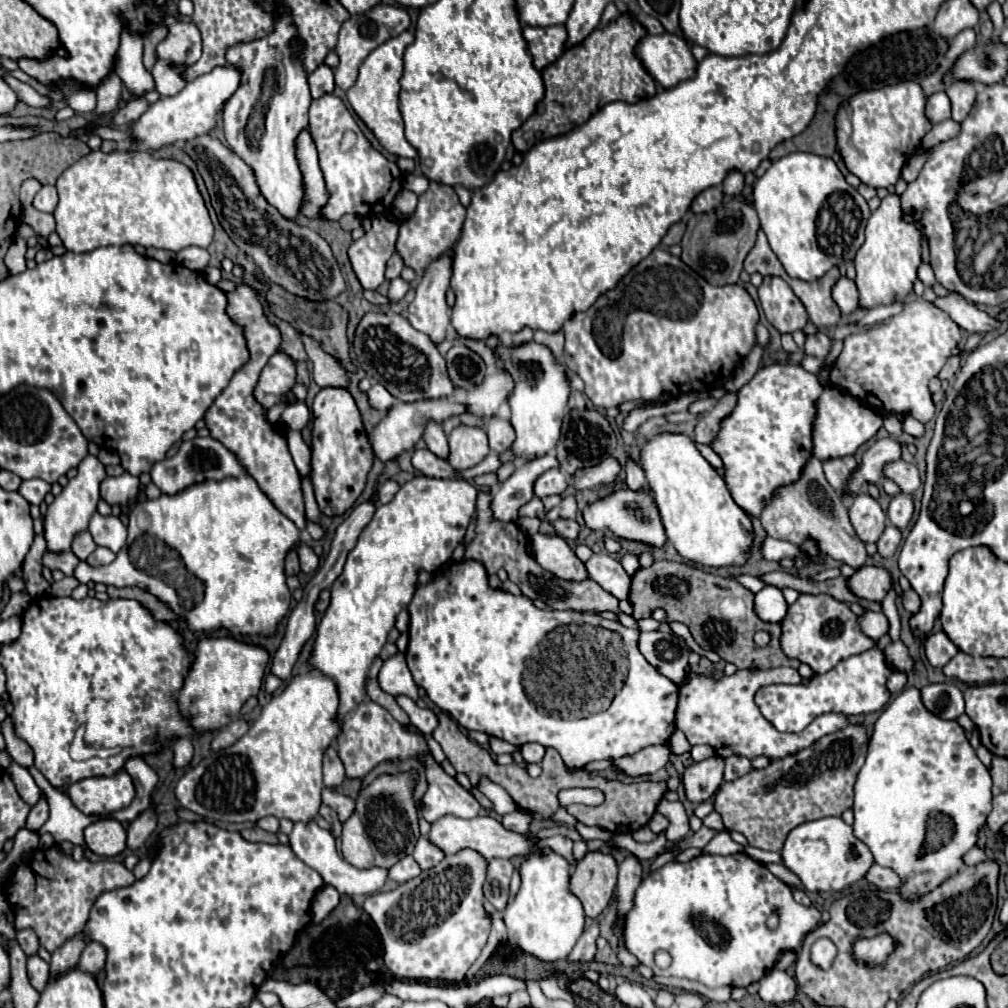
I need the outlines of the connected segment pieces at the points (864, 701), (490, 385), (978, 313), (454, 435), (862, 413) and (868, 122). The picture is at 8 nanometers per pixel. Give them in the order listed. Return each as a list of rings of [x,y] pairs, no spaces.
[[[873,646],[867,652],[855,654],[853,658],[841,660],[833,670],[825,674],[815,674],[809,678],[807,684],[769,684],[757,690],[755,702],[761,714],[779,730],[779,732],[801,732],[813,718],[829,712],[837,714],[871,714],[877,710],[883,710],[883,706],[889,702],[891,694],[885,686],[887,676],[891,674],[891,668],[885,662],[883,652]]]
[[[497,370],[495,374],[487,376],[481,386],[475,386],[467,392],[465,402],[469,406],[469,412],[479,418],[491,418],[497,416],[501,404],[507,402],[507,396],[513,388],[513,380],[507,372]]]
[[[951,292],[947,296],[939,296],[933,304],[937,308],[941,308],[957,326],[967,330],[969,334],[973,334],[973,332],[985,334],[985,332],[991,332],[999,326],[997,320],[993,320],[987,312],[979,310],[973,302],[959,296],[957,292]]]
[[[459,424],[449,434],[449,448],[451,448],[451,454],[447,460],[453,468],[459,468],[459,470],[471,468],[489,454],[487,434],[479,426]]]
[[[825,386],[817,400],[817,416],[813,422],[813,456],[819,460],[839,458],[853,454],[861,444],[871,440],[883,426],[883,416],[877,410],[867,408],[863,402],[851,398],[845,390],[835,386]]]
[[[899,82],[897,86],[883,86],[879,90],[863,90],[853,98],[847,98],[837,110],[835,118],[835,138],[837,150],[851,174],[855,174],[863,184],[871,188],[889,188],[901,178],[901,168],[905,166],[907,156],[915,154],[921,148],[923,136],[933,128],[929,118],[925,118],[927,96],[917,82]]]

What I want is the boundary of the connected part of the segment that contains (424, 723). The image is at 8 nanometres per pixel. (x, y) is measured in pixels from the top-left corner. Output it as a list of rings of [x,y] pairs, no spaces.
[[[399,696],[399,698],[397,698],[397,704],[409,714],[411,724],[413,724],[419,732],[423,732],[425,736],[429,736],[429,734],[435,730],[437,718],[435,718],[435,714],[433,714],[431,710],[419,708],[409,696]]]

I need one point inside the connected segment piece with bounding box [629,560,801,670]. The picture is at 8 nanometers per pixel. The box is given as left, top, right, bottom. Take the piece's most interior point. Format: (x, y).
(690, 596)

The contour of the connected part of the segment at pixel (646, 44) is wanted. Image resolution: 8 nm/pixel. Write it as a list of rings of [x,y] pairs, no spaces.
[[[645,34],[637,42],[635,54],[641,60],[643,68],[663,88],[673,88],[677,82],[687,80],[695,74],[697,62],[689,50],[689,44],[677,34]]]

